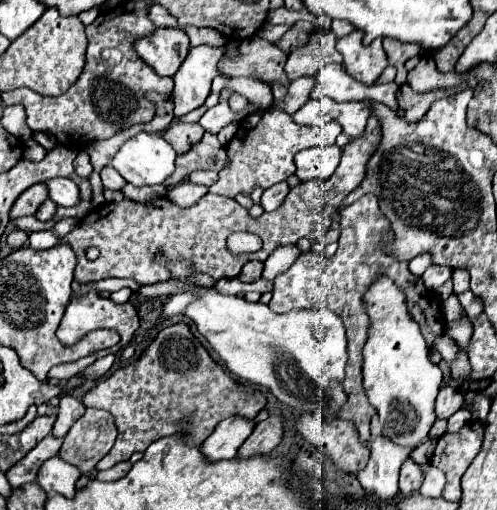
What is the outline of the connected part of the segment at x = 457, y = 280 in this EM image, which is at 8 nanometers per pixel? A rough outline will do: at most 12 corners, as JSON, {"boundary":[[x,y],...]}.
{"boundary":[[454,270],[454,292],[462,294],[470,288],[466,270]]}

